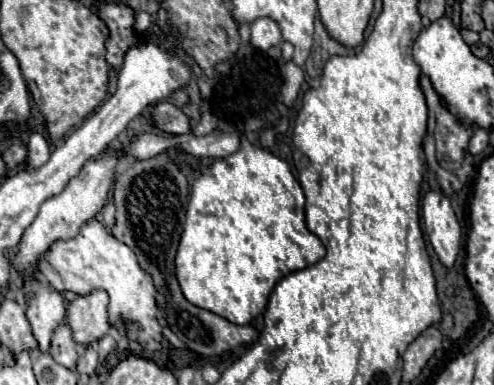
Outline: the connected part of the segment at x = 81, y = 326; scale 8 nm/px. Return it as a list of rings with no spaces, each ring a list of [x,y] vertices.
[[[103,290],[89,296],[77,296],[67,308],[67,320],[73,330],[73,340],[79,346],[99,342],[107,332],[107,294]]]

